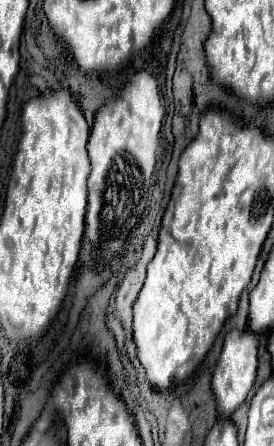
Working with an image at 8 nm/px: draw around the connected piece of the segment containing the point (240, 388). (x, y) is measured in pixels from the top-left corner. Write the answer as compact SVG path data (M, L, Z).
M237 328L229 330L211 378L211 388L217 398L217 412L223 418L229 418L237 410L237 406L247 398L249 390L253 388L255 374L257 374L257 338L249 330L237 330Z

